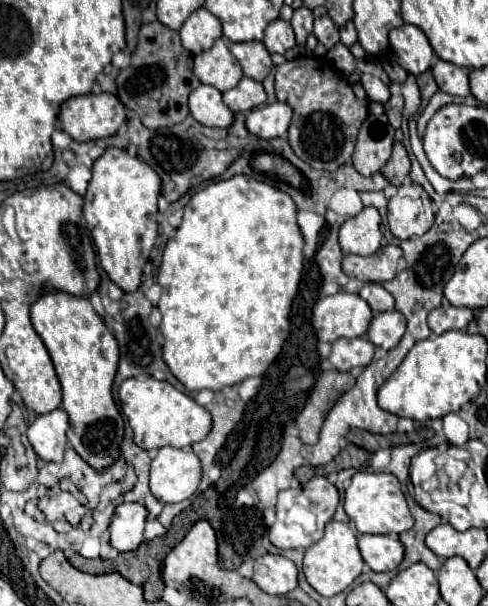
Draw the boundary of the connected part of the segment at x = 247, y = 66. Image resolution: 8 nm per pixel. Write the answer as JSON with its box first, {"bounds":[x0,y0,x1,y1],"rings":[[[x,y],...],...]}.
{"bounds":[224,37,272,81],"rings":[[[224,37],[224,41],[228,43],[232,55],[238,59],[238,63],[242,65],[242,71],[246,77],[254,79],[254,81],[264,81],[264,77],[272,71],[272,59],[268,49],[264,47],[264,43],[260,41],[248,41],[248,43],[232,43]]]}

